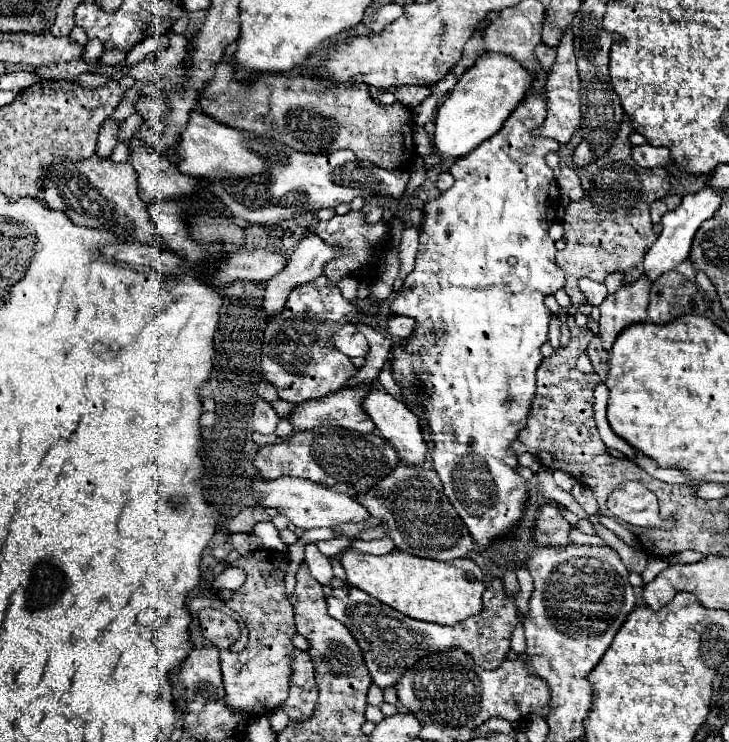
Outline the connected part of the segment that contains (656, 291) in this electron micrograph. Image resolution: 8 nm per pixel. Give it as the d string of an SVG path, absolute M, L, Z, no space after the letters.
M679 271L661 275L651 285L651 301L647 315L651 323L665 325L683 315L705 315L707 305L695 283L681 277Z

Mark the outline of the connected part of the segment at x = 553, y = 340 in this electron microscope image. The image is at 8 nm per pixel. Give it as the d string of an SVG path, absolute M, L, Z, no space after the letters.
M551 314L551 323L549 325L549 343L554 348L557 349L560 343L560 330L561 330L561 319L554 314Z

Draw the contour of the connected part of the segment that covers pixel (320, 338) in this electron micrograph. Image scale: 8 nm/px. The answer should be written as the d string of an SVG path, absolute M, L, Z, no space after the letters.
M323 275L317 277L317 281L295 287L283 313L267 323L263 339L263 377L275 385L279 399L297 405L339 391L347 379L357 373L357 367L333 347L331 335L341 329L343 323L359 319L361 315L357 307L351 305L339 293L337 285L331 285Z

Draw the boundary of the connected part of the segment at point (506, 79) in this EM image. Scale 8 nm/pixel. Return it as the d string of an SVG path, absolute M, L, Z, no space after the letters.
M485 53L483 57L479 57L475 65L459 77L453 91L437 109L433 141L441 157L463 157L475 147L479 147L485 139L495 135L503 127L507 117L525 99L531 83L533 73L519 65L519 61L515 61L513 57L503 53Z

